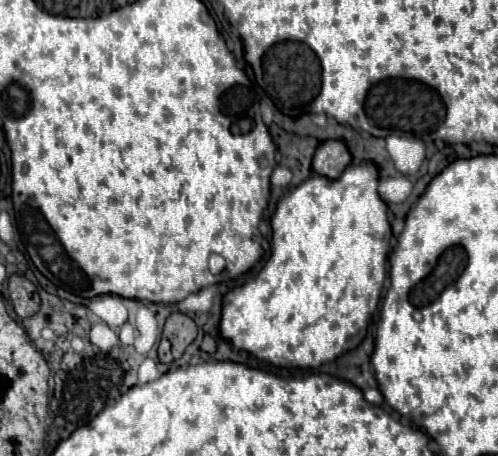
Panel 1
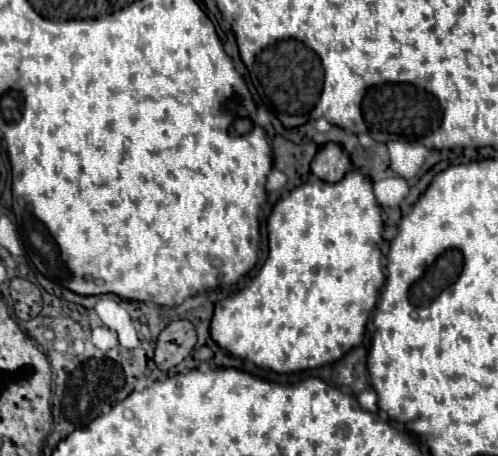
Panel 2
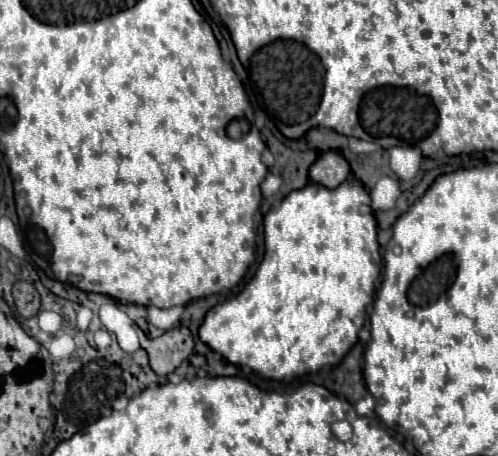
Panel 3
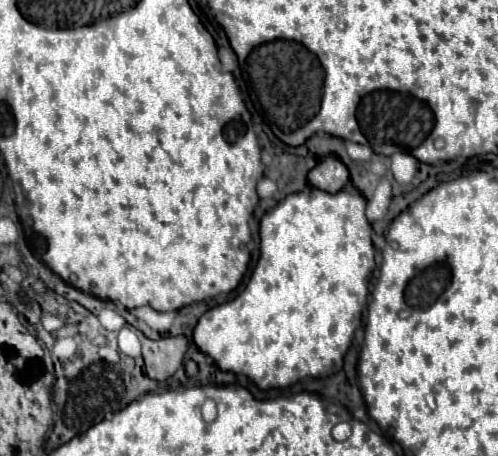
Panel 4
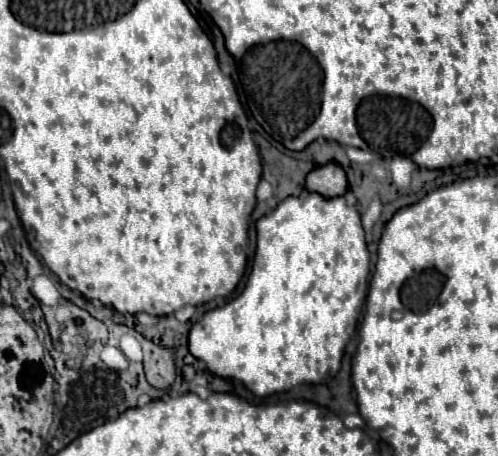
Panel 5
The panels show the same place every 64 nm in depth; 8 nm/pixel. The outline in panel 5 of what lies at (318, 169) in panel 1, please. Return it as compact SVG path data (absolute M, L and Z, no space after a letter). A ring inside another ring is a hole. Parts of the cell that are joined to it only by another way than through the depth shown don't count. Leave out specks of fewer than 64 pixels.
M330 162L326 166L314 168L306 176L306 190L316 192L316 194L320 194L324 198L344 196L346 190L348 190L348 182L346 182L346 174L344 174L342 166Z

